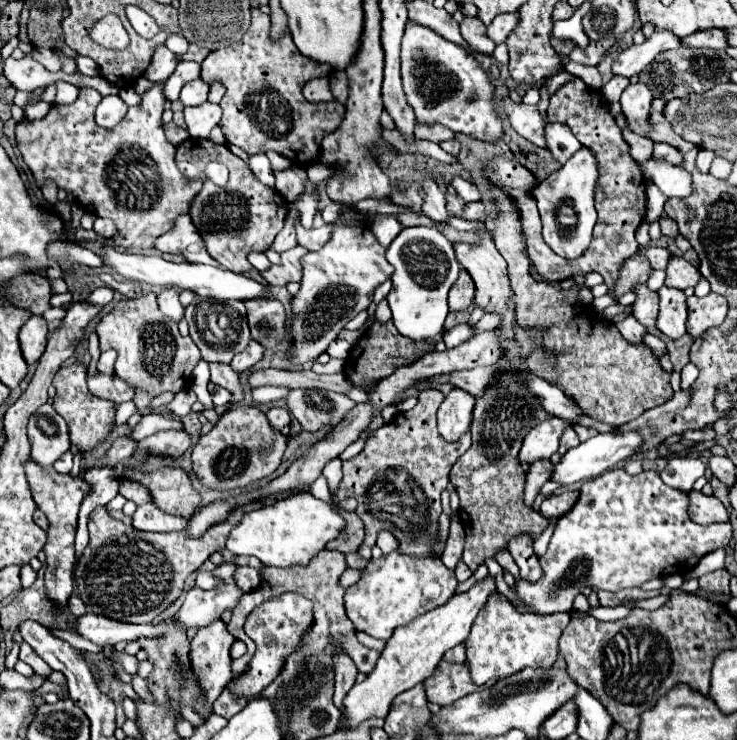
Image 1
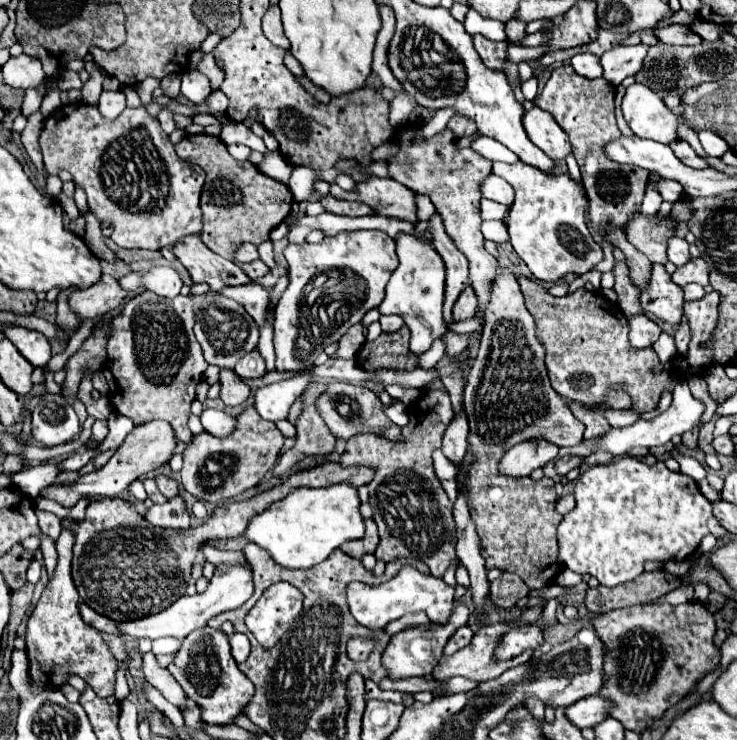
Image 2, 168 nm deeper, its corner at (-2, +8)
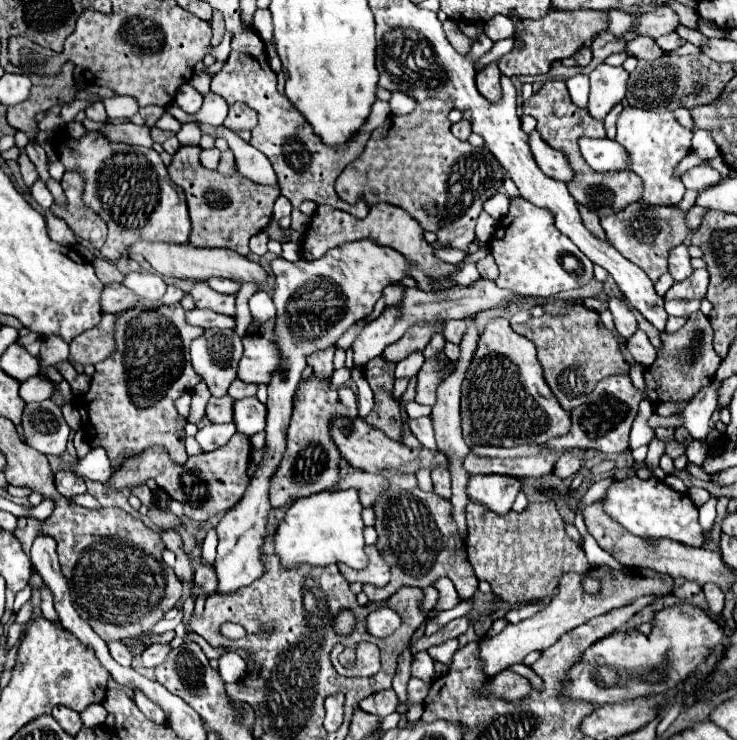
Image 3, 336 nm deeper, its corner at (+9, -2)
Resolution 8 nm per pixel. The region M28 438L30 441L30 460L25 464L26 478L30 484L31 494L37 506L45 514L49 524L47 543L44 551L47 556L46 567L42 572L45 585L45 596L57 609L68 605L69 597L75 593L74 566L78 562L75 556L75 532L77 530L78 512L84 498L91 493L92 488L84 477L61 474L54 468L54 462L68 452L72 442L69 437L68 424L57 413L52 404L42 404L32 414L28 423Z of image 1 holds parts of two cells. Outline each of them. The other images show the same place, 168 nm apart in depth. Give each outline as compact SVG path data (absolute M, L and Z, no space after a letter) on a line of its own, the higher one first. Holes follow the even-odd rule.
M48 403L42 404L29 418L28 438L32 446L30 459L43 468L54 466L72 445L67 422Z
M30 459L25 464L26 478L30 484L31 494L37 506L45 514L49 524L47 543L44 551L47 556L46 567L42 572L45 585L45 596L57 609L68 605L69 597L75 593L74 566L78 562L75 556L75 532L77 530L78 512L84 498L91 493L92 488L84 477L61 474L54 466L43 468Z

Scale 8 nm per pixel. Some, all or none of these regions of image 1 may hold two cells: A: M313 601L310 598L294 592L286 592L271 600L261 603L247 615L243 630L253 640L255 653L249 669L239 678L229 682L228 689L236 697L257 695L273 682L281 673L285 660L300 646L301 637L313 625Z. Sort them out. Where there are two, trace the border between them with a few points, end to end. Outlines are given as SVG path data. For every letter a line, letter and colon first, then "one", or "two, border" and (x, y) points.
A: one

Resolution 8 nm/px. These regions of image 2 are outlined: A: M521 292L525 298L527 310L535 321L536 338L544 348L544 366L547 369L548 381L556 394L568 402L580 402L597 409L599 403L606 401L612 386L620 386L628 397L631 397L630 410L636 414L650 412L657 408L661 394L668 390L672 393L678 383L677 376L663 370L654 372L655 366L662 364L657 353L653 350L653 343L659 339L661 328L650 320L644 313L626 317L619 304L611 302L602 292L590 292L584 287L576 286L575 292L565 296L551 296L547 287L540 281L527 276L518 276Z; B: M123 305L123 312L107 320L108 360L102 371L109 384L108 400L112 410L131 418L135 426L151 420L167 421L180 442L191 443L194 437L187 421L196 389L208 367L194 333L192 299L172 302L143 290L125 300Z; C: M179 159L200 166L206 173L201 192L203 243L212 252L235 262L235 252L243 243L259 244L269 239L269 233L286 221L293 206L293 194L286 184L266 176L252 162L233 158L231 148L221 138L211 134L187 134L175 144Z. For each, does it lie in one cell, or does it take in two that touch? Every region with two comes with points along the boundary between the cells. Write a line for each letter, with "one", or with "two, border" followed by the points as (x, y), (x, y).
A: two, border (626, 317), (628, 341), (634, 347), (651, 347)
B: one
C: one

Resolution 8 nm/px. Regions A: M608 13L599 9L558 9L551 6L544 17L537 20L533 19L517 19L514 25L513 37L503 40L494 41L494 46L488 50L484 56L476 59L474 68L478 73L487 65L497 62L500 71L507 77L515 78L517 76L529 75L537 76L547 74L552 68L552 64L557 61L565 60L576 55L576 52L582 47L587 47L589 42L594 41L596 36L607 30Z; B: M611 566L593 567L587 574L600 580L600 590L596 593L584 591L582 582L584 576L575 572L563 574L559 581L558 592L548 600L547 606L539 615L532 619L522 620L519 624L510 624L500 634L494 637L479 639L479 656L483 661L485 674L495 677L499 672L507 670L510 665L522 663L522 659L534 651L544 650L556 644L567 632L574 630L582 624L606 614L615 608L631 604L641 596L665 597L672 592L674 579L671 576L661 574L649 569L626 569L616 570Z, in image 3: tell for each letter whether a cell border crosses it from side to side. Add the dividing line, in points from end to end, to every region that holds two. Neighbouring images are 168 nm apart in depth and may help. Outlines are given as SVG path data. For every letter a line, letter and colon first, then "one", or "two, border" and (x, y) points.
A: two, border (513, 37), (513, 46), (497, 61)
B: one

